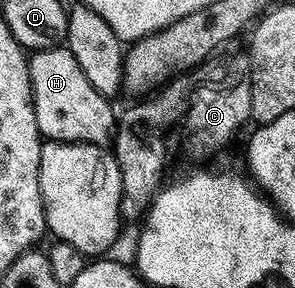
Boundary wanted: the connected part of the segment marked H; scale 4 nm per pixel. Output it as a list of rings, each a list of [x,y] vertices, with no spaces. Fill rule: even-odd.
[[[67,47],[33,52],[28,62],[28,70],[32,80],[34,115],[41,138],[48,141],[81,141],[83,145],[101,147],[107,146],[113,140],[118,118],[117,110],[112,110],[113,102],[109,98],[94,91],[94,87],[90,87],[90,79],[86,79],[82,67],[78,67],[78,59],[74,59],[74,55]]]

